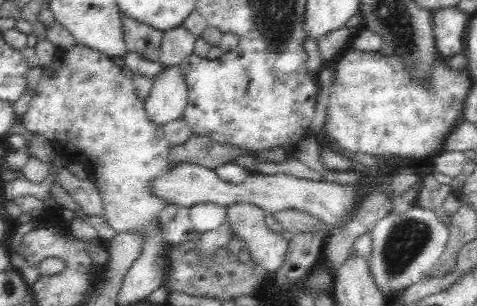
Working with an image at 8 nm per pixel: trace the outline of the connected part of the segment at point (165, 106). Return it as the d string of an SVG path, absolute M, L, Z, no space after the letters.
M179 64L163 65L162 72L151 79L152 86L145 98L145 111L154 124L166 124L172 120L183 118L183 112L188 104L188 85Z

